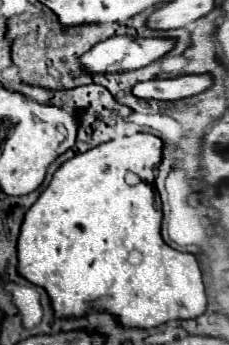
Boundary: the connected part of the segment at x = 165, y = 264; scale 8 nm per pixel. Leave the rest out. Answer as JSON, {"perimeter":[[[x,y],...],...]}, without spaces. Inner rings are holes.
{"perimeter":[[[131,134],[131,136],[123,136],[123,138],[115,138],[109,140],[105,144],[99,144],[83,154],[77,154],[73,158],[69,158],[53,176],[53,180],[49,182],[49,186],[43,190],[43,194],[37,198],[37,202],[27,210],[23,226],[21,226],[21,236],[19,236],[19,244],[17,244],[17,252],[19,252],[19,274],[23,274],[29,282],[45,288],[51,296],[53,302],[53,310],[57,316],[63,318],[71,318],[71,316],[85,316],[95,304],[101,306],[103,310],[115,314],[119,318],[119,322],[123,326],[133,326],[133,328],[153,328],[171,320],[189,320],[189,318],[197,318],[207,310],[207,296],[205,296],[205,288],[201,282],[201,270],[199,270],[199,262],[193,254],[189,252],[179,252],[171,246],[165,244],[161,236],[162,225],[162,203],[159,196],[156,196],[155,188],[153,188],[153,180],[155,180],[155,168],[161,164],[161,154],[163,154],[163,142],[161,138],[153,136],[153,134]],[[127,174],[135,174],[139,180],[135,184],[127,184]],[[137,252],[139,254],[139,262],[133,264],[129,262],[129,256]]]}

